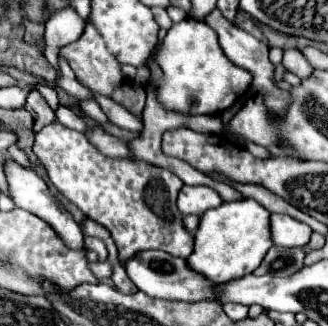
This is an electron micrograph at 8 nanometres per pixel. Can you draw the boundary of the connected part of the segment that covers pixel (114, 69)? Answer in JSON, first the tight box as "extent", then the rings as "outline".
{"extent":[60,22,122,96],"outline":[[[86,22],[86,30],[80,40],[64,46],[60,56],[66,56],[76,78],[80,78],[88,88],[110,96],[110,92],[122,82],[120,64],[106,50],[106,44],[98,30]]]}

